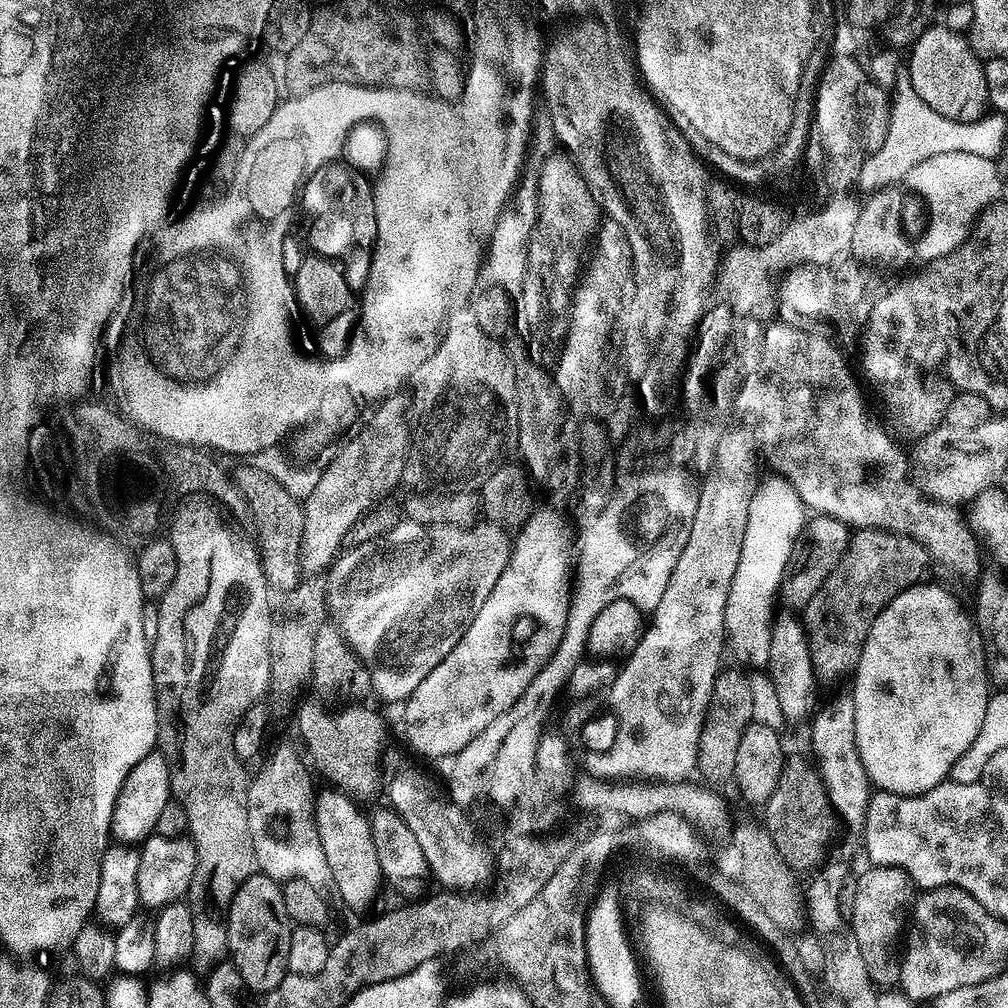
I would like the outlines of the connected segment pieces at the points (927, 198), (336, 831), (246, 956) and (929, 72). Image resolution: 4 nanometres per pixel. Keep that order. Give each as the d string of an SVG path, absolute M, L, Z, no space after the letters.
M947 152L946 154L934 154L934 158L926 158L922 162L918 162L918 166L914 166L914 170L910 170L910 174L906 178L906 185L908 184L907 191L909 193L917 192L918 195L924 199L924 204L928 207L928 229L921 234L920 237L915 237L914 240L914 256L917 261L927 262L929 260L936 260L939 256L945 256L950 254L954 250L958 250L958 246L962 246L962 242L968 240L969 234L972 232L972 226L975 224L976 219L980 217L989 207L989 205L997 203L1001 199L1000 196L1000 172L996 169L998 166L996 160L990 158L982 158L982 154L962 154L961 152Z
M339 790L316 792L316 825L322 850L326 850L326 863L330 865L332 888L352 912L364 912L376 900L382 888L378 866L378 853L374 851L374 838L368 825L369 817L359 812L358 804Z
M257 874L246 878L246 882L238 886L228 907L228 956L238 974L242 974L242 982L249 993L267 994L288 975L293 927L286 914L286 902L282 902L282 887L277 881Z
M928 26L911 45L912 53L906 56L906 67L910 74L910 82L914 86L914 94L930 106L930 110L938 110L942 118L950 118L954 122L974 122L981 120L989 111L988 95L986 94L986 74L981 57L959 32L951 32L943 26Z

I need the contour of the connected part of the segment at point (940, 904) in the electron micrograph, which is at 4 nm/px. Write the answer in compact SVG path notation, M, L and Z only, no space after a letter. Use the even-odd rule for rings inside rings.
M953 884L921 891L914 901L902 944L898 988L913 1002L931 1002L950 990L958 990L958 986L977 984L1005 971L1004 956L992 945L996 936L988 932L988 919L987 909Z

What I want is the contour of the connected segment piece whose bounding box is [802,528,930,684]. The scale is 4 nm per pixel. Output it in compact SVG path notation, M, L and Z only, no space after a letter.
M861 528L851 533L848 548L842 554L838 566L822 582L818 594L810 598L810 602L802 609L804 632L808 636L809 654L817 681L832 684L835 680L851 677L855 673L858 662L862 658L862 646L866 642L866 634L870 634L870 626L874 626L874 618L882 614L885 606L907 588L912 588L925 579L924 571L930 565L928 552L914 538L897 536L884 528Z

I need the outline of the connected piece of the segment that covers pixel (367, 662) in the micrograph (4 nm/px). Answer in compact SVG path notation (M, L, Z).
M404 518L394 526L394 530L383 532L381 536L370 542L352 544L349 552L348 549L341 551L340 555L332 561L322 580L326 616L368 672L368 683L373 693L377 692L384 700L407 701L408 697L414 694L414 690L418 690L422 680L442 662L442 658L446 658L454 650L454 646L458 646L466 630L470 630L478 610L482 610L486 598L490 598L490 590L494 590L494 585L498 583L498 580L502 578L502 572L506 570L506 562L512 553L512 540L507 534L509 533L503 527L491 522L477 522L470 528L455 528L445 524L419 524Z

